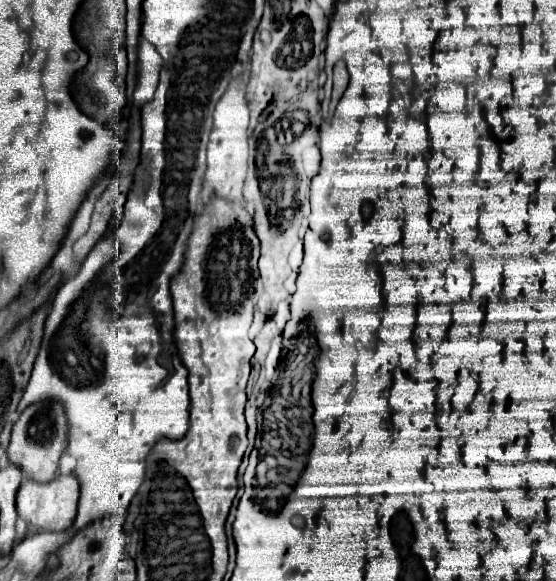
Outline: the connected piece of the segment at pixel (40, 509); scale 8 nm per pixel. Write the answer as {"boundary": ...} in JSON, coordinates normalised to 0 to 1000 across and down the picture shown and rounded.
{"boundary":[[[101,816],[101,823],[90,830],[61,830],[58,823],[43,823],[29,854],[29,878],[47,895],[54,916],[90,916],[90,909],[97,909],[108,898],[129,902],[137,888],[140,854],[144,833],[133,816]]]}

